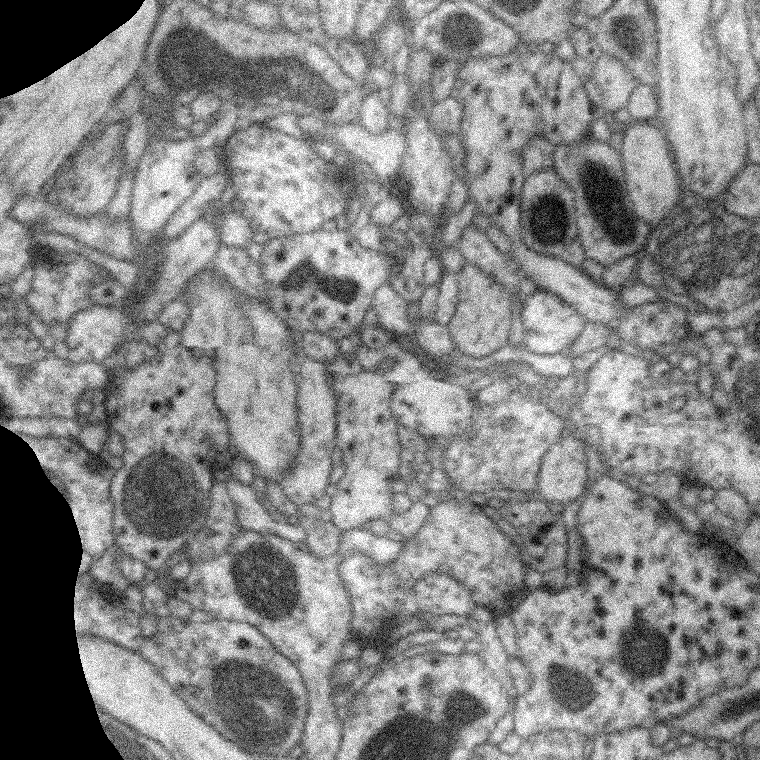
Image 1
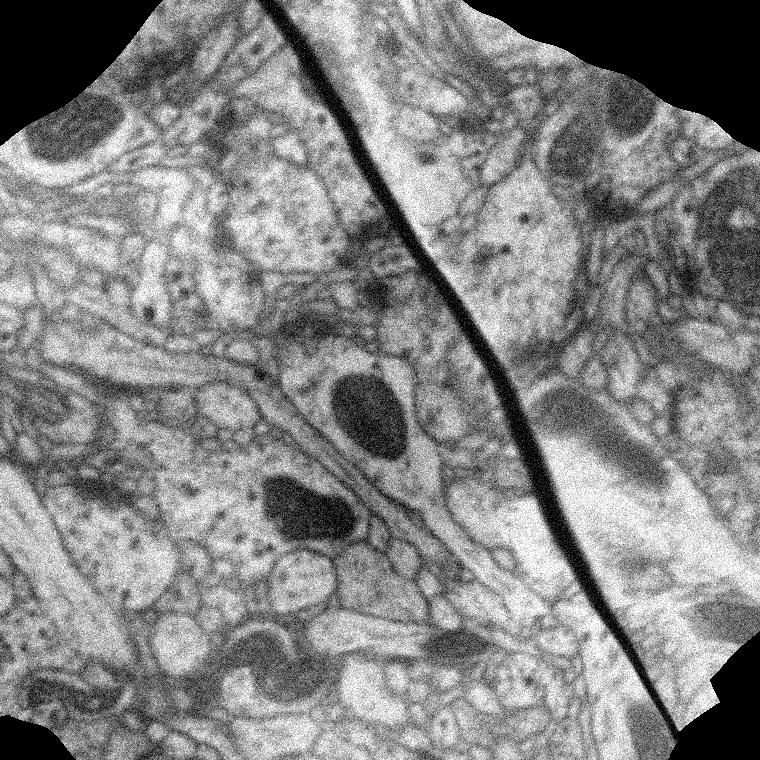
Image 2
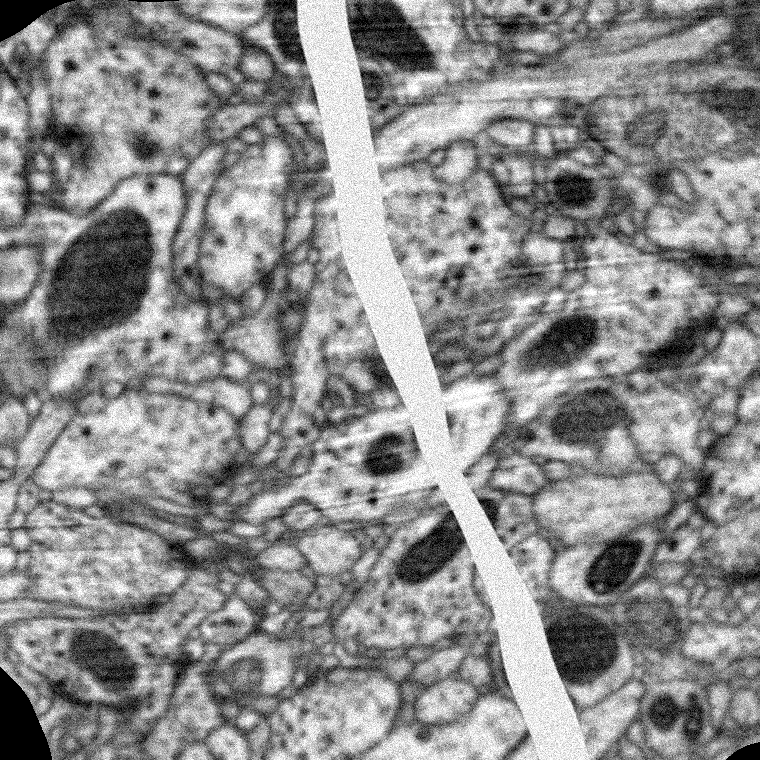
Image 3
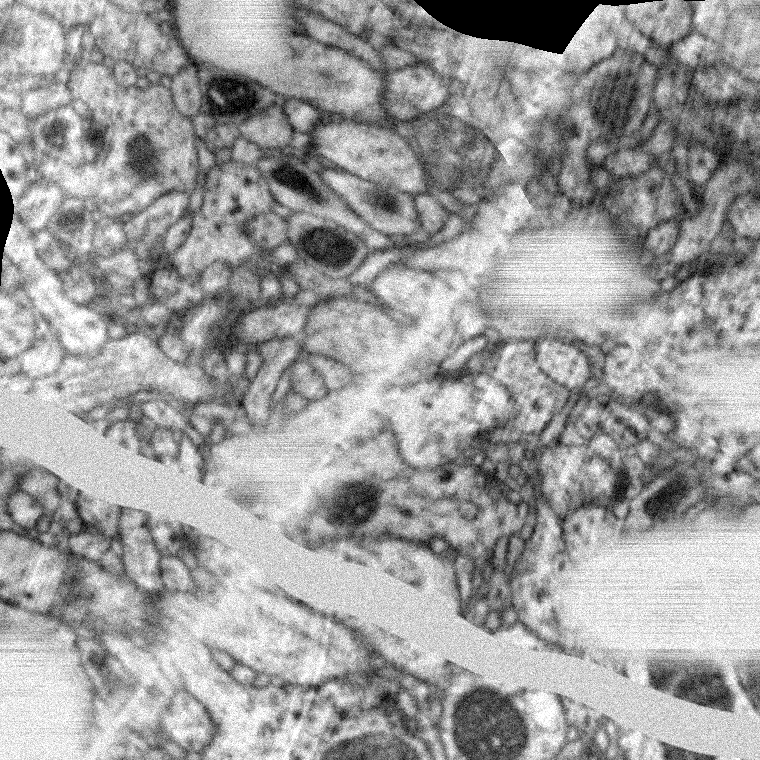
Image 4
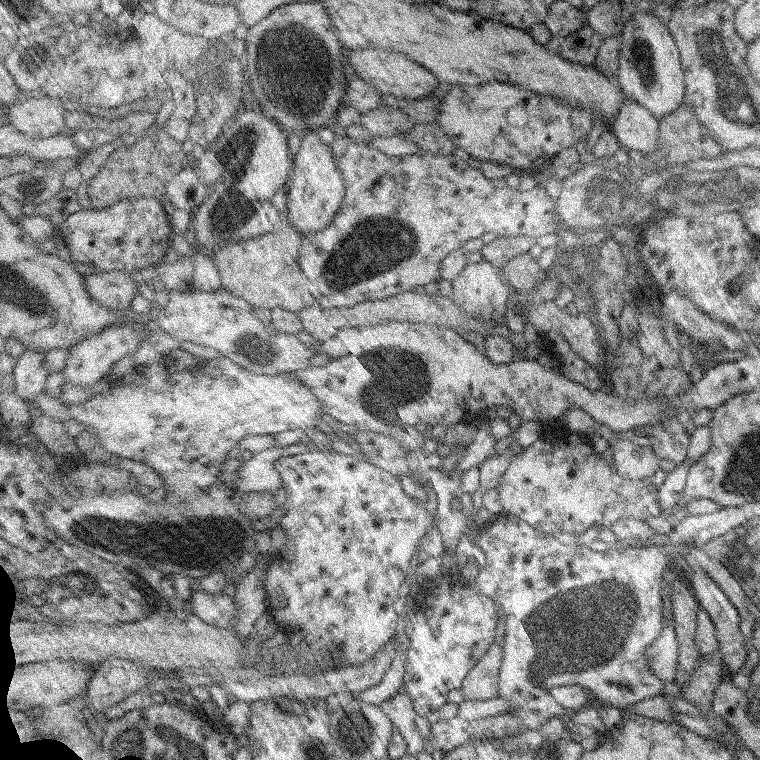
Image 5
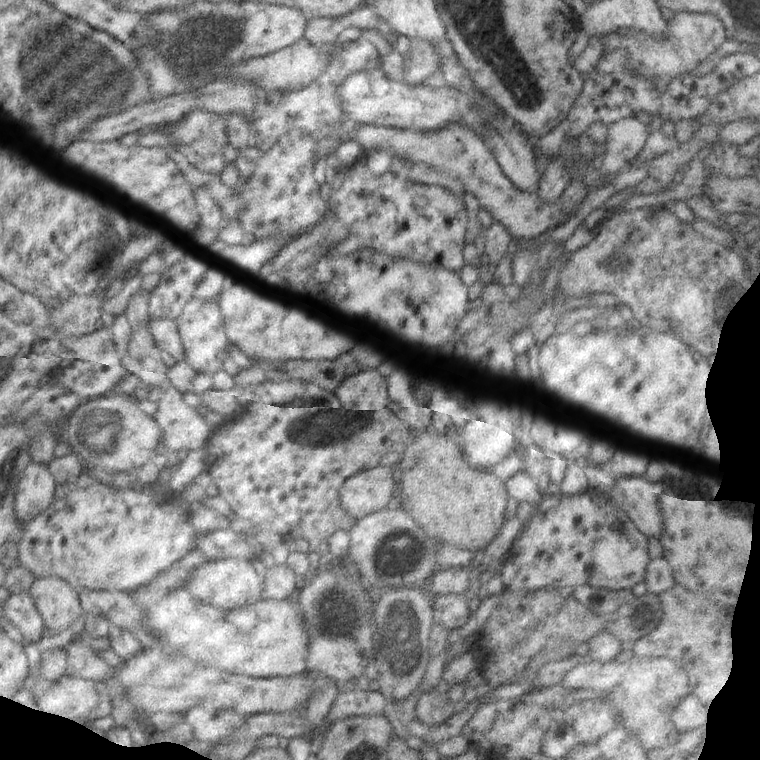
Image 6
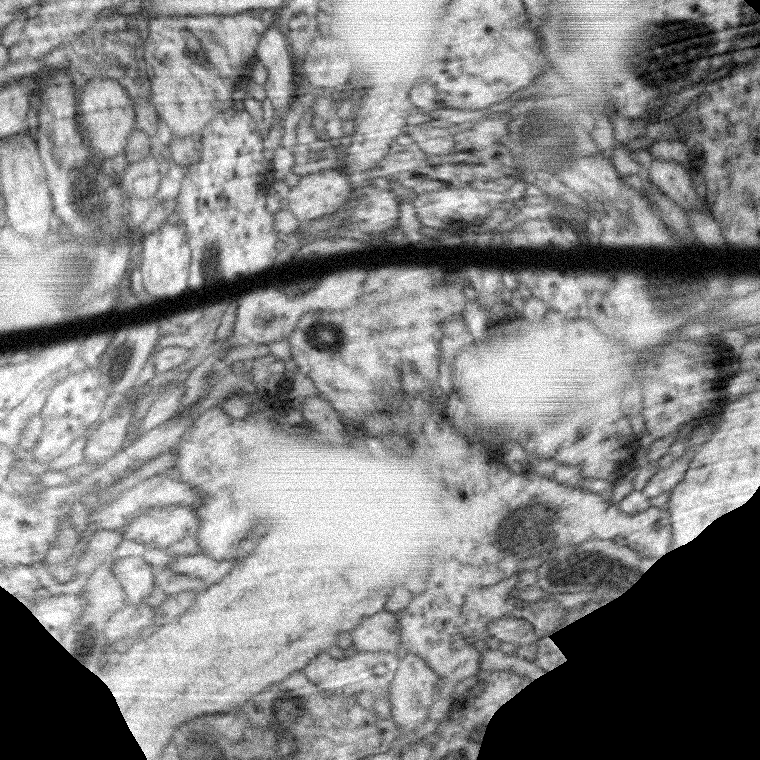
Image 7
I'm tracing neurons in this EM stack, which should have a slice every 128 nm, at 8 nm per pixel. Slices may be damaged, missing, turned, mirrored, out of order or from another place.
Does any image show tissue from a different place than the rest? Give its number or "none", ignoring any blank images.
none

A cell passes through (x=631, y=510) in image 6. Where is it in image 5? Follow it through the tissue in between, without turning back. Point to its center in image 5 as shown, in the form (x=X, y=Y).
(x=118, y=291)

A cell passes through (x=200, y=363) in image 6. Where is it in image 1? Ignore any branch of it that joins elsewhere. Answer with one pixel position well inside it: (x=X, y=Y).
(x=563, y=470)

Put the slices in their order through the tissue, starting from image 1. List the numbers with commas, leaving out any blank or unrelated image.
1, 4, 7, 2, 5, 3, 6

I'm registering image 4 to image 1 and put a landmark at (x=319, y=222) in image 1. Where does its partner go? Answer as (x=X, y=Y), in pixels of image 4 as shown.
(x=198, y=459)

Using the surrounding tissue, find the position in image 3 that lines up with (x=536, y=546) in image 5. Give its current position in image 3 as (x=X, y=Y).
(x=166, y=367)

